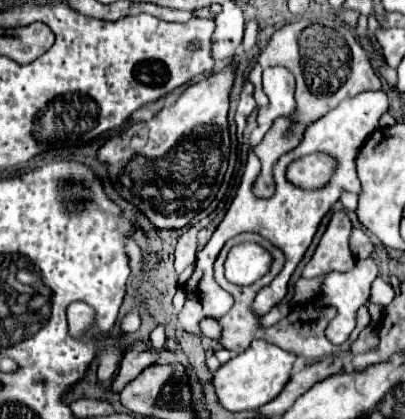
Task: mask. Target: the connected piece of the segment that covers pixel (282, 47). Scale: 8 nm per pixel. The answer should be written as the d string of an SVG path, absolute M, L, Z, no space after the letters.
M300 20L282 26L272 34L248 76L248 80L254 84L254 98L258 106L266 106L269 103L262 87L262 72L264 68L271 66L284 66L294 74L296 109L290 118L277 118L260 142L260 146L254 148L254 154L262 162L262 170L252 186L252 192L260 198L270 198L274 194L272 166L282 154L300 144L300 136L304 134L304 128L308 124L334 110L344 98L352 98L366 90L380 90L380 80L370 66L370 58L352 34L352 28L348 28L340 20L334 20L330 26L322 22L310 24L308 20Z

